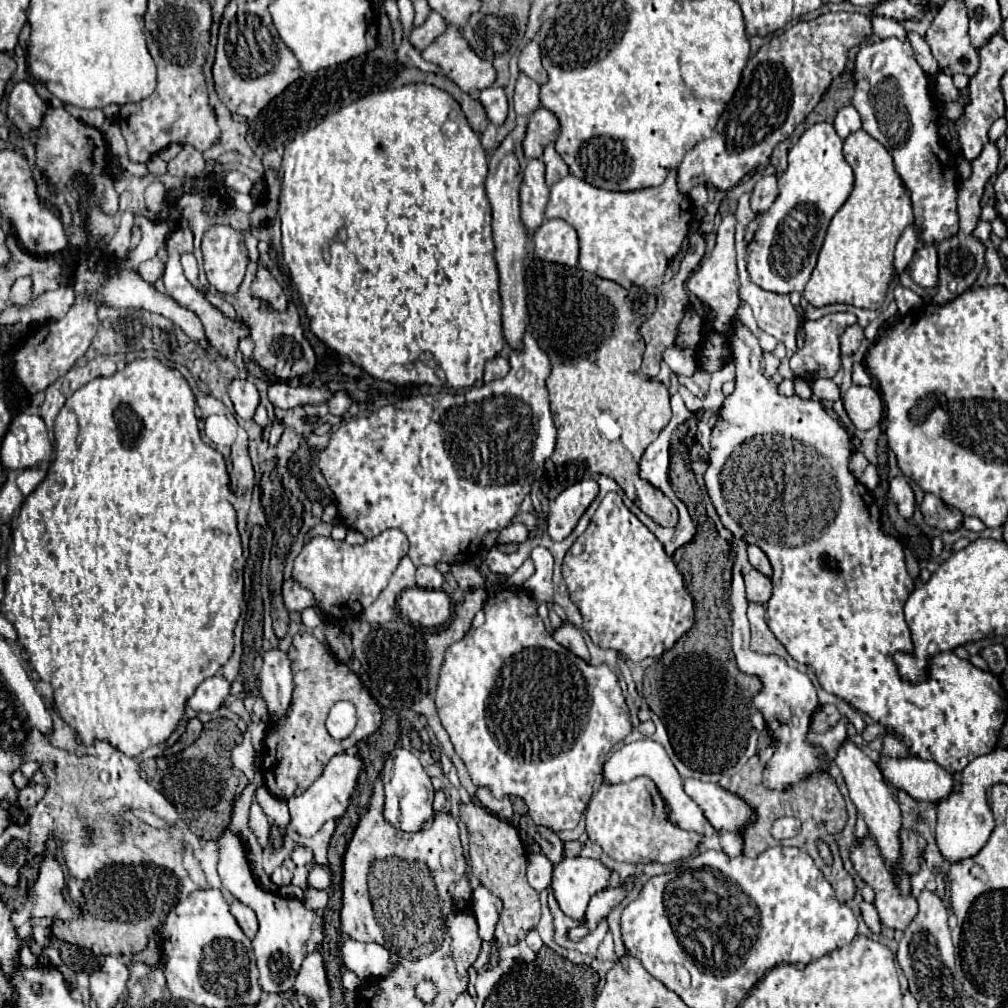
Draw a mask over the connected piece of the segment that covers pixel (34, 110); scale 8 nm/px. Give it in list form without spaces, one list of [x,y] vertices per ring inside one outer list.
[[[18,81],[8,95],[8,119],[20,131],[38,129],[48,105],[38,97],[34,85],[28,81]]]

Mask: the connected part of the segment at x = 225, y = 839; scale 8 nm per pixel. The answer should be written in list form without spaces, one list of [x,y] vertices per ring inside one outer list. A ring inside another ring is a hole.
[[[226,829],[224,835],[218,839],[218,845],[220,845],[218,871],[220,871],[222,885],[236,899],[240,899],[248,907],[252,907],[254,913],[258,915],[260,929],[258,929],[258,933],[252,941],[252,947],[254,947],[254,953],[256,953],[256,963],[258,963],[258,973],[260,973],[258,985],[264,993],[290,991],[304,957],[308,953],[312,953],[314,949],[319,949],[323,944],[323,918],[318,916],[315,911],[306,909],[302,905],[302,901],[298,901],[298,899],[284,899],[280,895],[268,893],[262,887],[258,887],[256,881],[252,879],[252,871],[250,871],[250,865],[248,865],[244,843],[236,833]],[[286,957],[288,957],[290,973],[286,973]]]

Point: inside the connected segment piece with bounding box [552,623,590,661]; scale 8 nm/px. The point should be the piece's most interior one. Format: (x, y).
(567, 635)

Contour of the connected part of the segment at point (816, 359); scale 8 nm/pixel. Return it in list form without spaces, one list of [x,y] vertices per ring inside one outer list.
[[[837,312],[832,315],[824,315],[816,321],[805,321],[802,328],[804,332],[804,347],[801,347],[792,355],[790,367],[800,379],[816,379],[816,377],[828,377],[832,379],[836,371],[841,367],[840,337],[846,327],[857,323],[857,317],[850,312]]]

